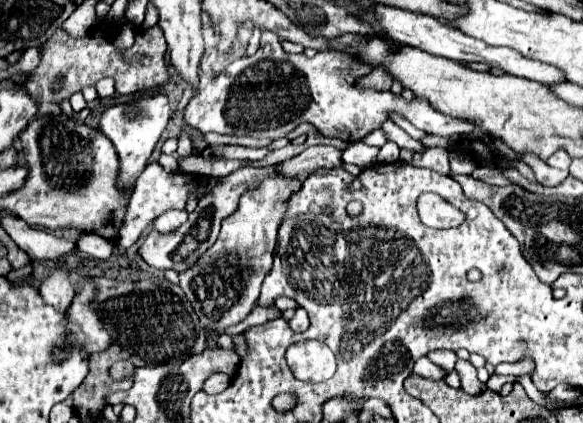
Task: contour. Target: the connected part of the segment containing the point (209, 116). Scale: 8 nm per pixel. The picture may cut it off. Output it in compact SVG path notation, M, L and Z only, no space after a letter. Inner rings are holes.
M262 31L260 49L250 57L236 59L216 77L216 81L210 81L204 89L200 87L184 107L182 117L188 127L198 129L200 133L216 131L238 137L248 135L258 139L280 139L306 121L326 137L362 141L368 133L382 127L388 119L388 111L396 111L424 133L442 137L454 133L486 135L474 129L470 121L454 121L452 117L438 113L422 97L406 101L402 95L394 95L392 91L358 87L358 79L370 71L370 65L354 61L348 53L318 52L312 59L306 55L290 55L282 49L276 33Z

